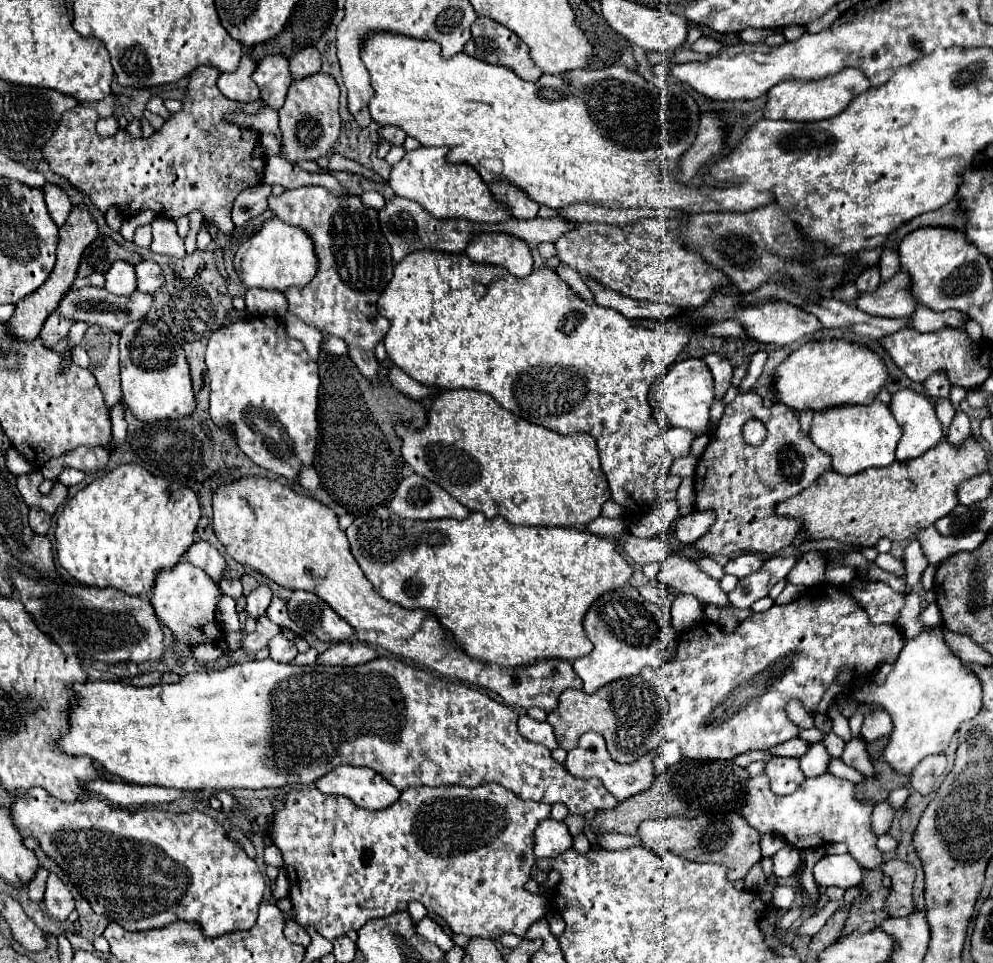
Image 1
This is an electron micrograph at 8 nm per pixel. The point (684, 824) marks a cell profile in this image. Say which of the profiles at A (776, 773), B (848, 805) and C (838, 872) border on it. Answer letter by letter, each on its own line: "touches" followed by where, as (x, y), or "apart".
A: apart
B: touches (748, 823)
C: apart

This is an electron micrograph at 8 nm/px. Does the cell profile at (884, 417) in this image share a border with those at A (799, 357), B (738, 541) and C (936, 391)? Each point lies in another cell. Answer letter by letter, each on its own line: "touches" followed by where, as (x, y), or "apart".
A: touches (845, 405)
B: touches (821, 451)
C: apart

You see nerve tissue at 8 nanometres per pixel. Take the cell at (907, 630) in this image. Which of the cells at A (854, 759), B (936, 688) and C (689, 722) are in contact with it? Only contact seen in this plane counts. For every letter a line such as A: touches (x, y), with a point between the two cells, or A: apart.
A: apart
B: touches (918, 635)
C: touches (899, 631)

